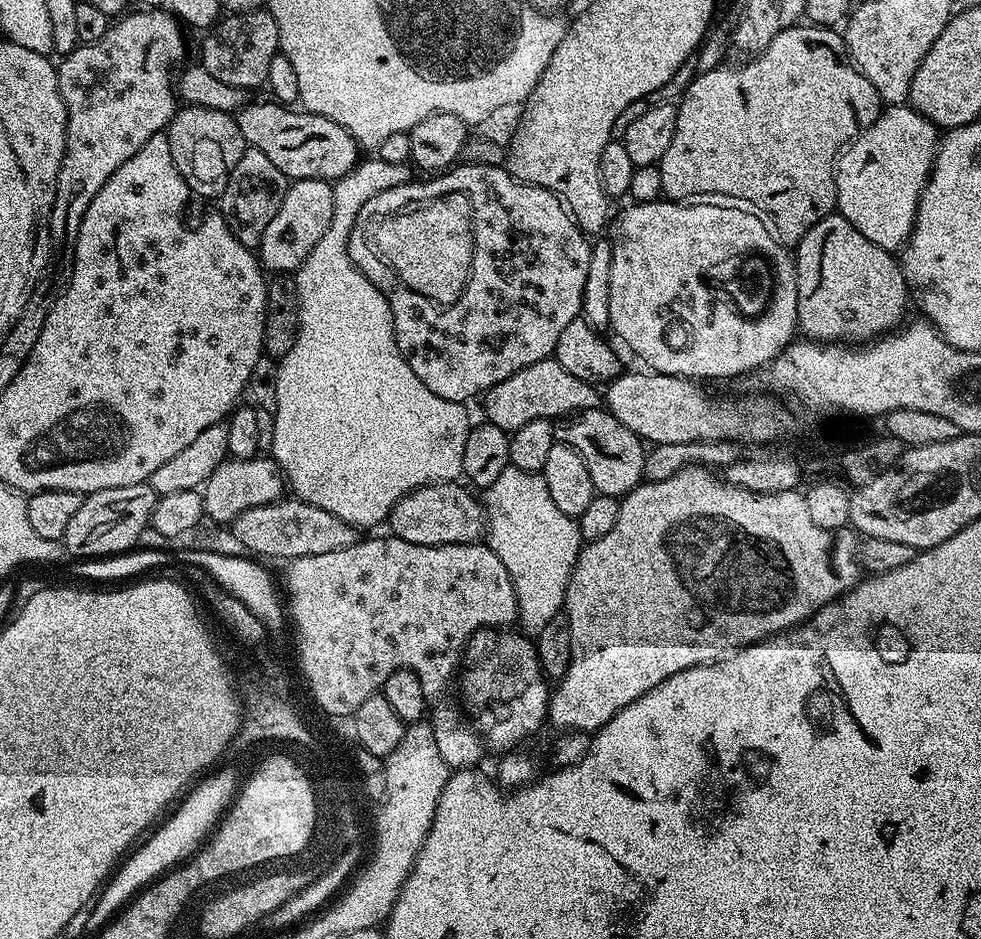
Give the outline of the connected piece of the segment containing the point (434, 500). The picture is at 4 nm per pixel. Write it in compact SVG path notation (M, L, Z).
M460 482L427 484L416 488L401 498L390 510L386 521L387 531L418 546L477 543L486 532L485 511L481 501L477 497L475 500L471 494L473 495Z

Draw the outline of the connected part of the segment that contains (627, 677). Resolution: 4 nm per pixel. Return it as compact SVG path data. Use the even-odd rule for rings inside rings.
M691 464L689 468L678 470L670 478L662 482L641 482L620 500L618 522L614 522L614 530L603 538L587 541L581 547L580 556L573 566L572 576L568 580L568 588L562 612L568 618L570 626L570 662L563 677L558 680L548 702L547 723L560 730L571 730L576 734L595 734L602 725L610 722L614 714L618 714L630 702L642 698L650 690L654 690L662 682L666 682L674 674L699 664L711 664L725 656L740 651L745 644L756 644L769 636L783 634L797 624L804 623L822 606L836 600L859 584L862 569L858 559L858 536L852 530L840 530L833 535L822 530L810 518L810 510L806 510L804 492L751 492L749 488L740 488L727 479L719 480L713 469L699 464Z

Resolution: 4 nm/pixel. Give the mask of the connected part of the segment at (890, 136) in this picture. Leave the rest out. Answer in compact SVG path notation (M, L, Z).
M904 104L885 107L877 120L869 128L863 129L841 151L834 165L839 215L844 216L846 222L850 222L850 226L854 226L858 234L862 234L862 238L870 238L874 246L882 246L890 253L903 249L916 221L920 196L928 184L928 177L932 175L932 162L936 158L937 147L938 129L922 114Z

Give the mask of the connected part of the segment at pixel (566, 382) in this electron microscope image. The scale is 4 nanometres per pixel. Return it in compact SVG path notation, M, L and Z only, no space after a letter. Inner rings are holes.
M554 358L539 360L510 374L510 378L498 382L483 393L483 419L509 434L526 426L526 422L535 420L555 422L561 416L569 416L571 412L601 407L602 392L596 388L599 387L593 381L574 378L574 374L570 374L570 370L566 370Z

